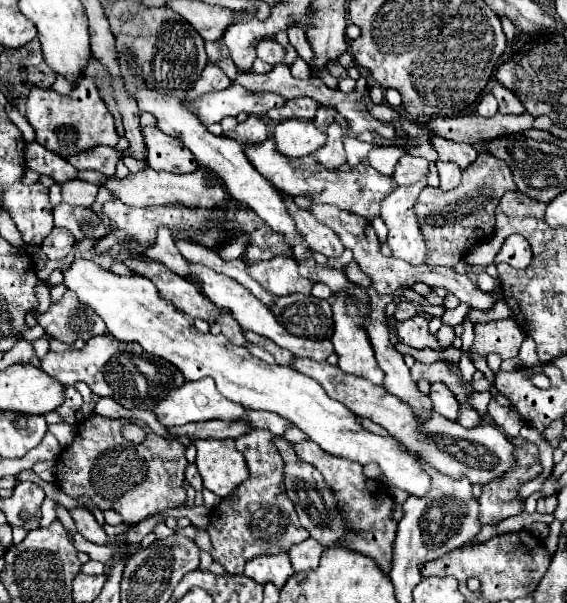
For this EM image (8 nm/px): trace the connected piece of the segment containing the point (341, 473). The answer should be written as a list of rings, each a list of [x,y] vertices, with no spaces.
[[[310,439],[294,443],[294,451],[302,461],[312,463],[324,475],[328,487],[336,493],[338,505],[346,513],[346,519],[350,525],[348,529],[352,533],[346,539],[342,539],[340,545],[348,547],[352,551],[362,551],[364,555],[370,555],[378,563],[378,567],[388,573],[390,565],[392,565],[392,543],[396,537],[396,521],[392,521],[392,517],[390,517],[394,499],[390,497],[386,485],[364,477],[362,465],[348,461],[348,459],[338,459],[334,455],[326,455],[326,451],[322,451],[318,447],[318,443],[314,443]]]

